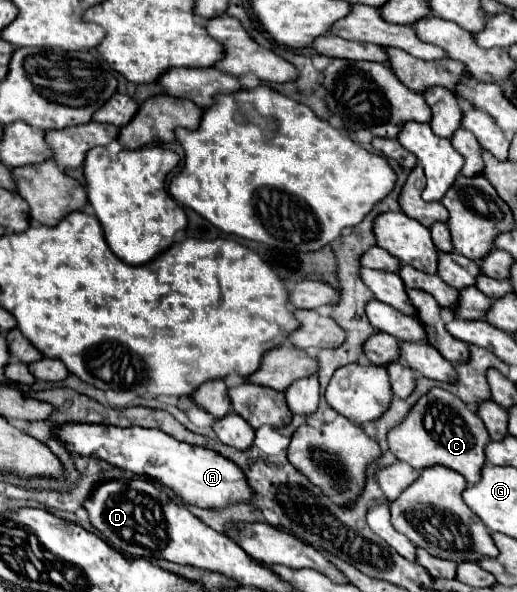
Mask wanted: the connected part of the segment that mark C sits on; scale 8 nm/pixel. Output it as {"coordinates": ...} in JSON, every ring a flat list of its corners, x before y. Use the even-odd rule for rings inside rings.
{"coordinates":[[432,388,426,396,422,396,406,420,388,432,390,450,398,460,408,462,416,470,436,464,446,466,460,472,468,484,476,484,480,480,482,464,486,464,484,448,488,442,490,436,478,414,472,412,458,396,442,388]]}

